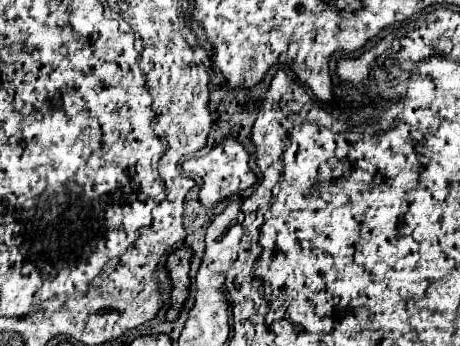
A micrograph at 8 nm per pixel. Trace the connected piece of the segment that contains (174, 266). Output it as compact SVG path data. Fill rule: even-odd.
M180 247L174 253L168 255L166 259L166 271L172 281L172 291L170 291L170 307L166 311L166 319L174 321L178 317L178 311L182 309L186 297L188 297L188 287L190 287L190 259L192 259L192 247Z

